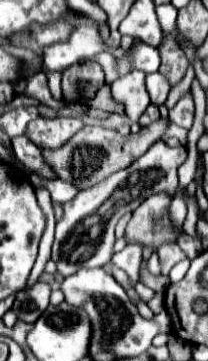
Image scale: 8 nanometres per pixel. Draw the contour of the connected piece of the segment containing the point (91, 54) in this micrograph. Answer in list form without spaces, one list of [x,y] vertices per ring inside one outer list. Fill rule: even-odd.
[[[77,19],[75,31],[67,43],[57,43],[45,49],[45,71],[63,71],[73,63],[93,61],[105,49],[103,41],[99,39],[95,23],[89,19]]]

